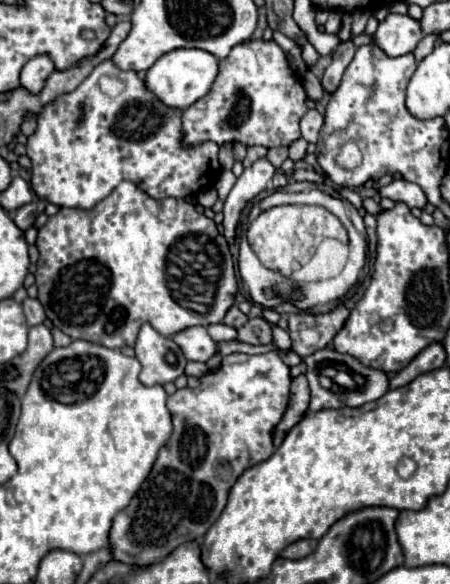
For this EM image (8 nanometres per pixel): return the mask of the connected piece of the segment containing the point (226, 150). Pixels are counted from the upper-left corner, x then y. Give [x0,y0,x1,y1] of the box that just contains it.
[218,143,235,170]

